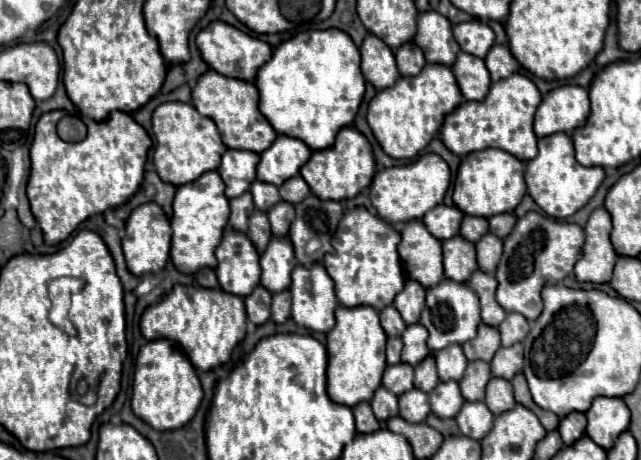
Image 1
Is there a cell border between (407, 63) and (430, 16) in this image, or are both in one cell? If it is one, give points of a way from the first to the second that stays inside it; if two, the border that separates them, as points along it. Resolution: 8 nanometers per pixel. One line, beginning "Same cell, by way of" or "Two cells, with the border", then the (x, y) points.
Two cells, with the border (413, 40), (414, 43), (418, 45), (418, 47), (422, 49), (422, 51), (424, 52), (424, 57), (426, 58), (427, 63)

